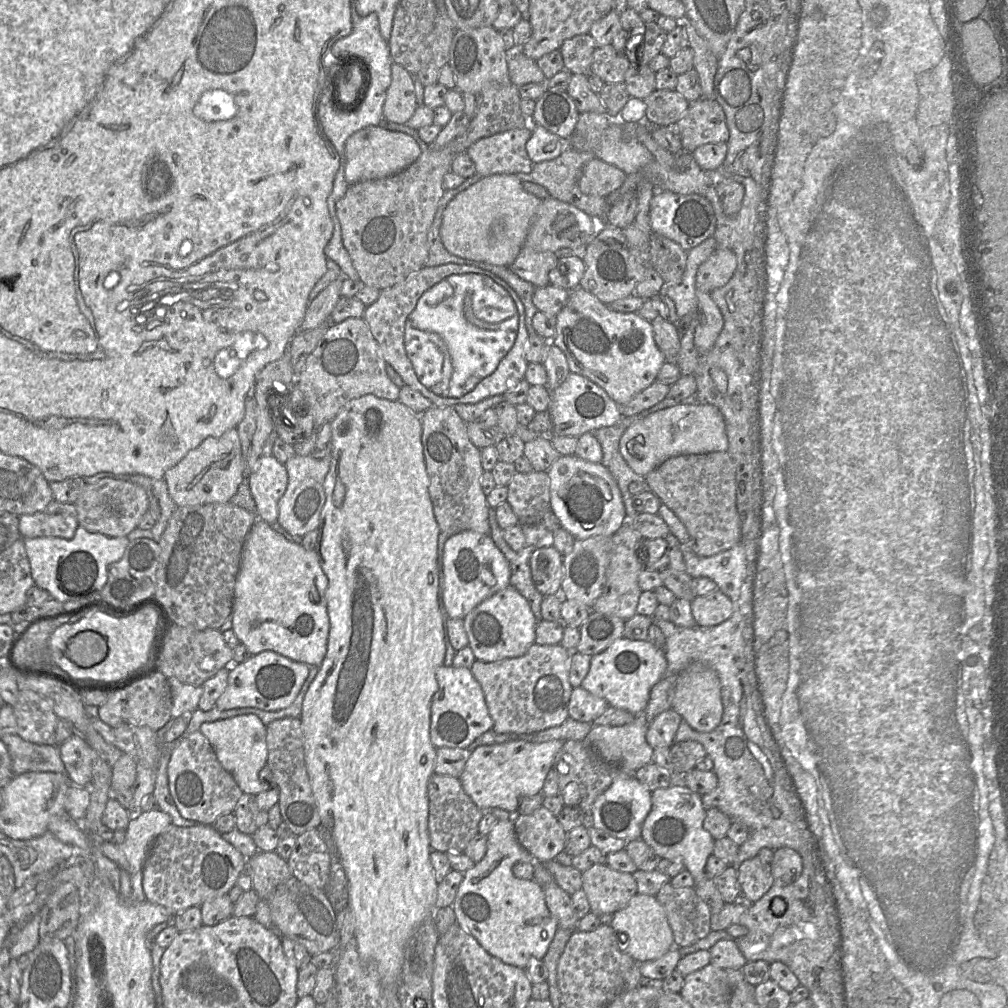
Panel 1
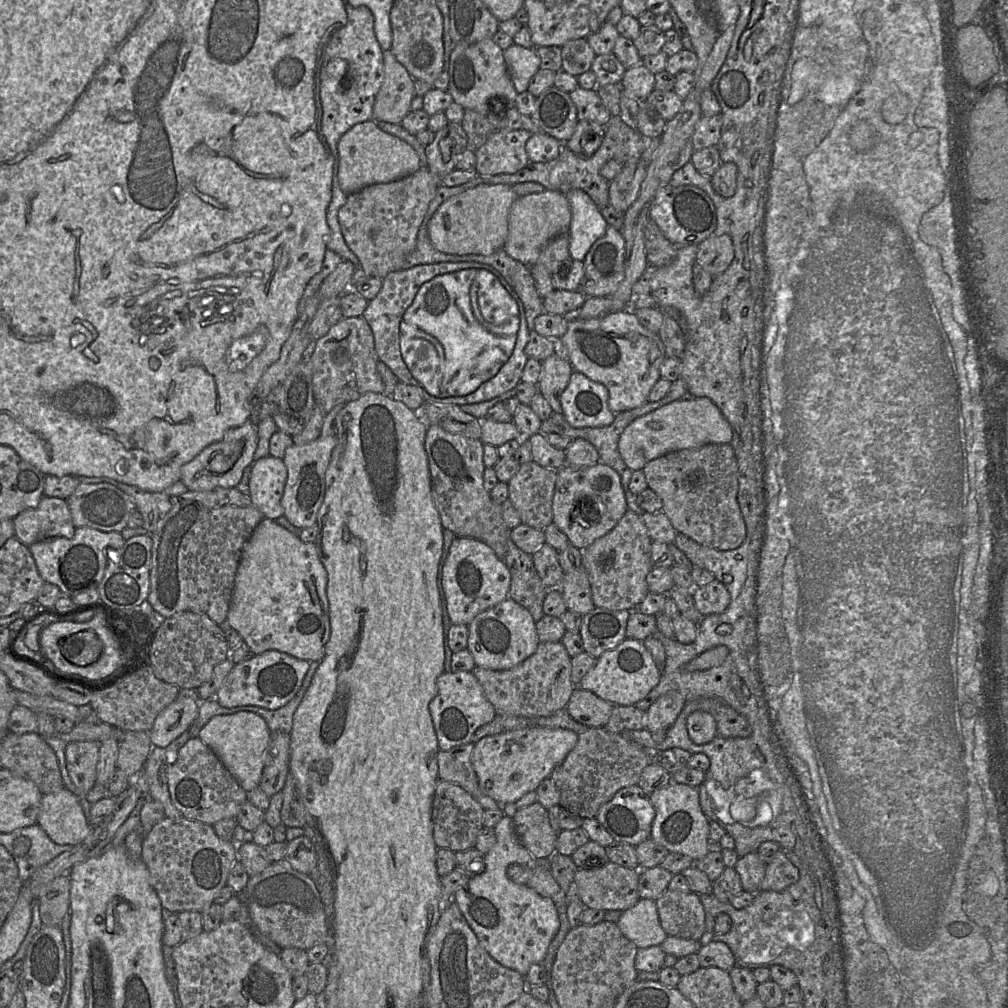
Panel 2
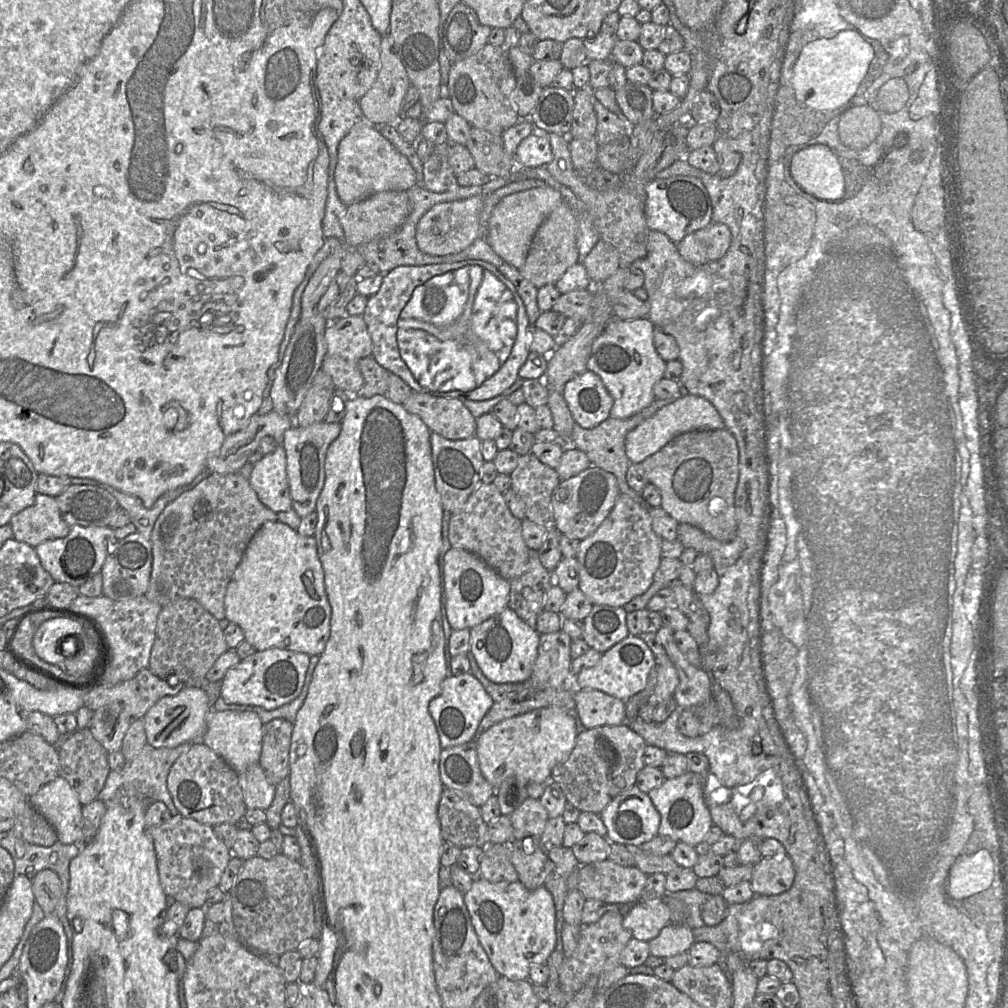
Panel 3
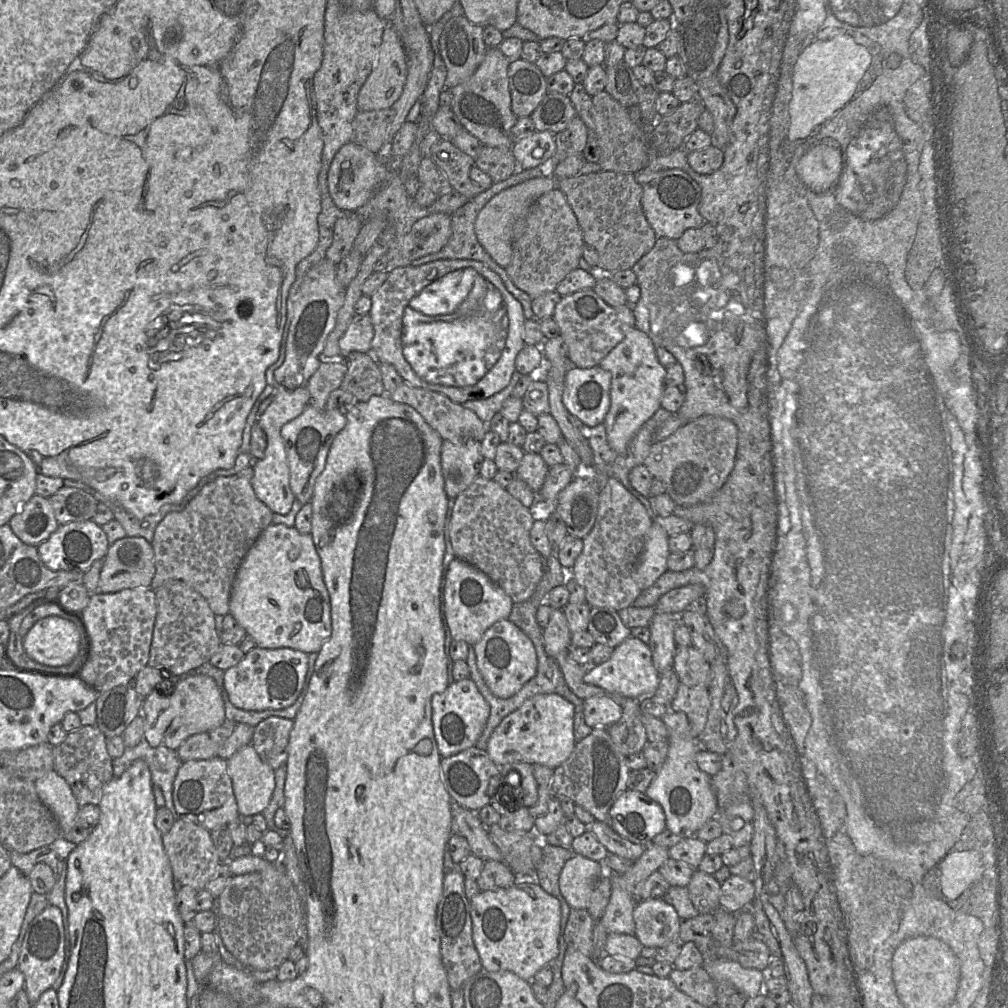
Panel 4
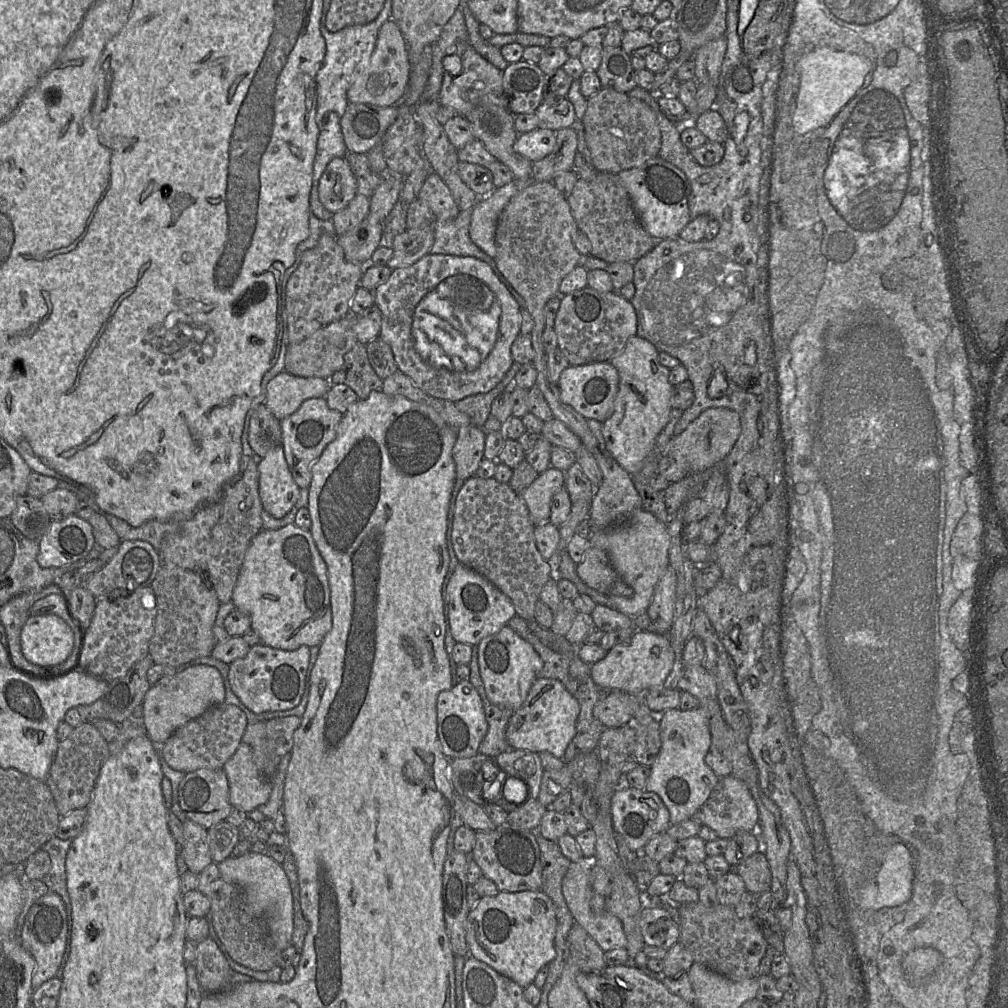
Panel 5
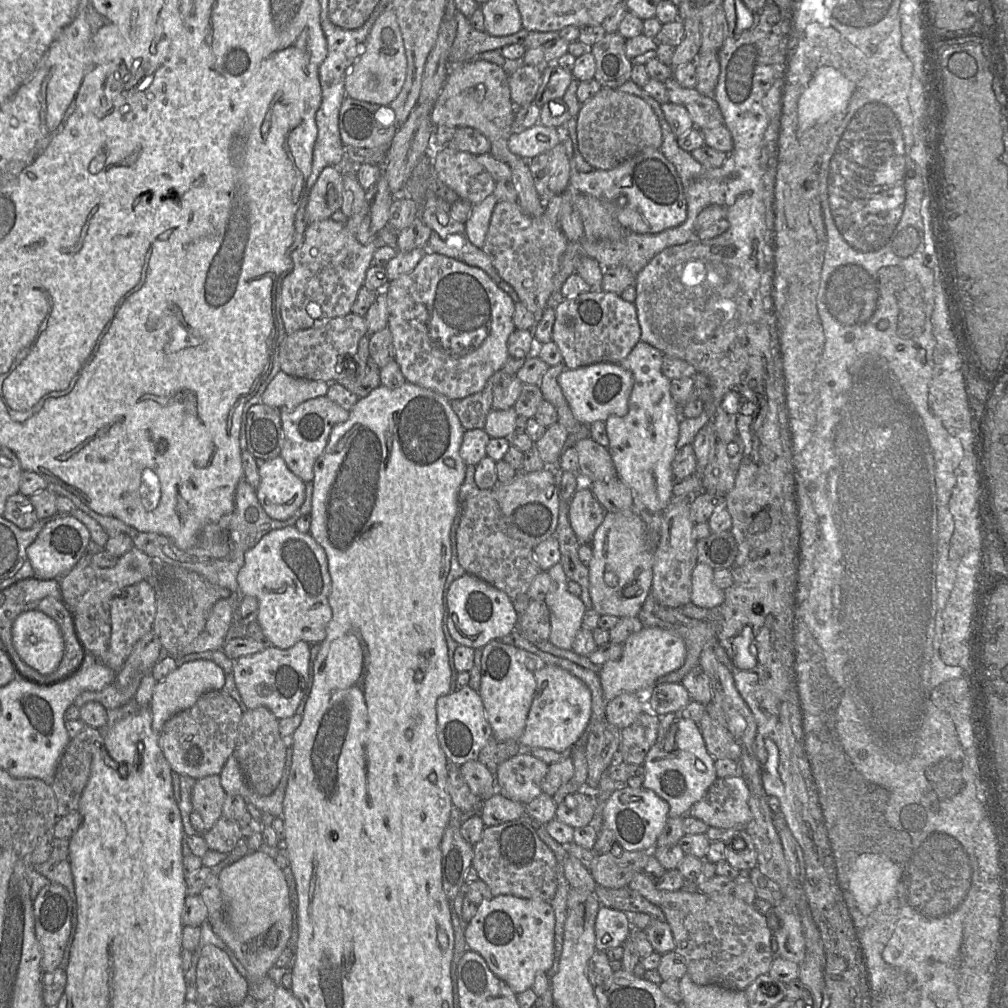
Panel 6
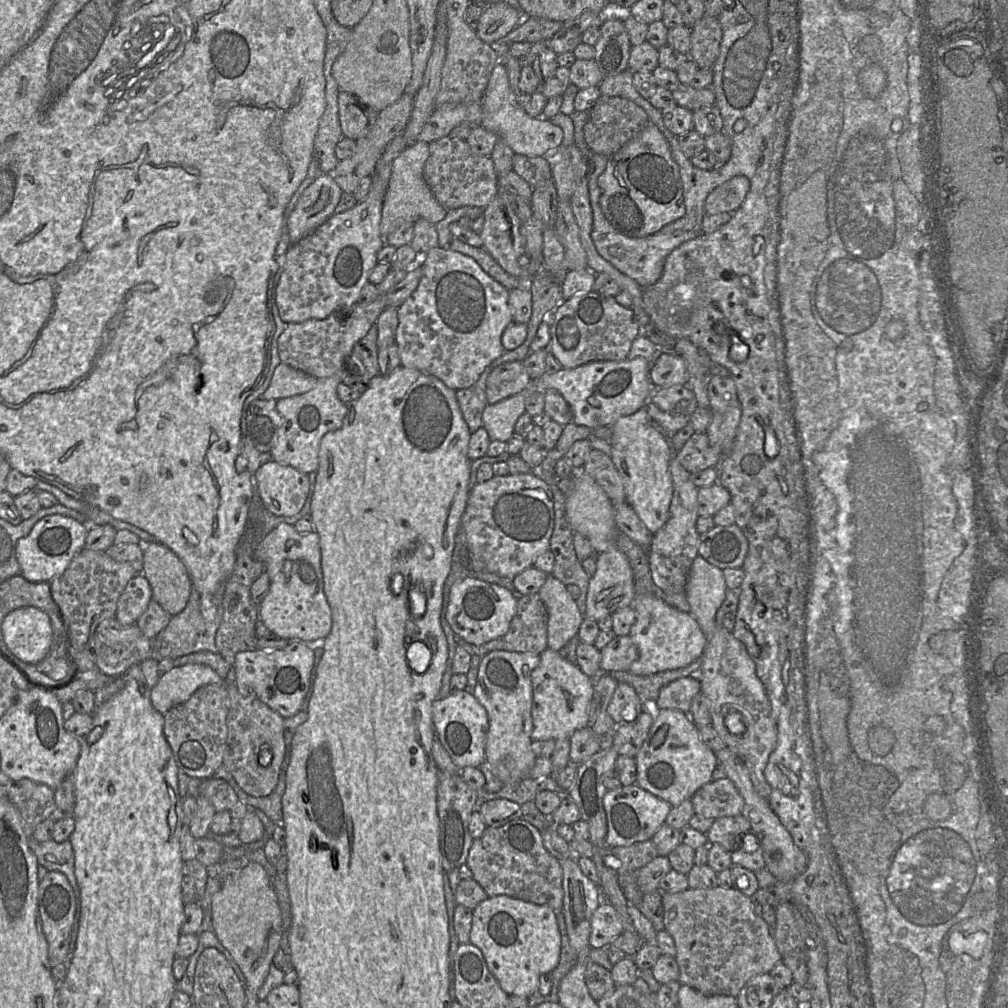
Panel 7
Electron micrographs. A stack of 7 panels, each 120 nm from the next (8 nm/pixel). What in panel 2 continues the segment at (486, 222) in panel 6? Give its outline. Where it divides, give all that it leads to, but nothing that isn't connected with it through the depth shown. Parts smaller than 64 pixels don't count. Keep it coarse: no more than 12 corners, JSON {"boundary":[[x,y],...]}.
{"boundary":[[552,190],[519,197],[503,250],[532,266],[569,234],[571,209]]}

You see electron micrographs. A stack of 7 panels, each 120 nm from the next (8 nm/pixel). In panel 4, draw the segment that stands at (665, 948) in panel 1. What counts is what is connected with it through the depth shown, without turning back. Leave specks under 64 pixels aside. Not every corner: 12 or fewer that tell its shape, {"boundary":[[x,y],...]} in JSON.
{"boundary":[[664,899],[639,900],[634,935],[644,947],[678,940],[681,919]]}

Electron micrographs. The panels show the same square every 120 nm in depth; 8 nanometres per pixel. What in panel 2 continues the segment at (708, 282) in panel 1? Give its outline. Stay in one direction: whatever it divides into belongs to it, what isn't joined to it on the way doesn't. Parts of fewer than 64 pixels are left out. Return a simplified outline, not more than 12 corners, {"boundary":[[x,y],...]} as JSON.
{"boundary":[[712,234],[698,244],[696,263],[713,277],[733,258],[732,239]]}

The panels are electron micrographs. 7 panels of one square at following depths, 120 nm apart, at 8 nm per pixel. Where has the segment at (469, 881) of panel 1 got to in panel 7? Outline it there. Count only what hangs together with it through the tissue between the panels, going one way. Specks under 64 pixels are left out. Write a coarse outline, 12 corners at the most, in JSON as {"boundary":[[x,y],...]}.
{"boundary":[[506,895],[475,907],[469,943],[528,999],[561,955],[554,910]]}

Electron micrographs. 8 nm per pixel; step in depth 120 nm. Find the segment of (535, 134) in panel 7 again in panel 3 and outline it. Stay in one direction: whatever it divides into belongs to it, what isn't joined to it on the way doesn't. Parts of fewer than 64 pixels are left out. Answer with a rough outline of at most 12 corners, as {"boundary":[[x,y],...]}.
{"boundary":[[532,133],[521,141],[518,167],[545,168],[553,160],[546,137]]}

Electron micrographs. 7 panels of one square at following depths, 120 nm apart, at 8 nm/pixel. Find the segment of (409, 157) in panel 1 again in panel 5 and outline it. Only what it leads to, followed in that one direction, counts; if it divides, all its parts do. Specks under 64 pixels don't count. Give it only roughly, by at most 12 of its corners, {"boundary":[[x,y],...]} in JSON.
{"boundary":[[346,158],[332,159],[318,185],[331,213],[357,194]]}

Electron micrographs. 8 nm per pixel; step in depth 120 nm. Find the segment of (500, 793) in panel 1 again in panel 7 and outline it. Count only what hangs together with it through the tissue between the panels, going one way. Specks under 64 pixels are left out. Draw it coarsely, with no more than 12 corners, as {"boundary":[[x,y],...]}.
{"boundary":[[545,649],[531,672],[532,741],[588,726],[591,678]]}

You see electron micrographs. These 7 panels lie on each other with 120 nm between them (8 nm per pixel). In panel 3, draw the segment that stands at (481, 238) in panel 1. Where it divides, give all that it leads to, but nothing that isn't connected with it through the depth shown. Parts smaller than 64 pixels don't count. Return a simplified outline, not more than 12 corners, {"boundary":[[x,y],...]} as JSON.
{"boundary":[[485,196],[425,213],[416,242],[431,256],[456,254],[479,235]]}

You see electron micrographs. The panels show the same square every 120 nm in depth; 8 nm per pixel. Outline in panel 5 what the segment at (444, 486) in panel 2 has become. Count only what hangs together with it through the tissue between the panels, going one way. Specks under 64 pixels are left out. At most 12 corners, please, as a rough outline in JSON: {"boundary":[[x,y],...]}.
{"boundary":[[460,427],[452,449],[456,479],[474,476],[486,431]]}

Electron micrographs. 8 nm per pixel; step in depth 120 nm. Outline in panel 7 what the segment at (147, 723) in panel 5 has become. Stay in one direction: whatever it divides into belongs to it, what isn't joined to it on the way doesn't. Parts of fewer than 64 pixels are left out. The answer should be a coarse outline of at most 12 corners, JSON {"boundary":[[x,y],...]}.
{"boundary":[[207,665],[174,667],[151,689],[164,716],[196,690],[224,680]]}

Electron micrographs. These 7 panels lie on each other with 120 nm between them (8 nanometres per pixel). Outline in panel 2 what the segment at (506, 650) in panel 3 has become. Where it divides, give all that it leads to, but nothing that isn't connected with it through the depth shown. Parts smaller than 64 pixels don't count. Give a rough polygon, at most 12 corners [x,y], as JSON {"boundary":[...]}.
{"boundary":[[510,598],[468,625],[476,666],[509,670],[540,641],[536,622]]}

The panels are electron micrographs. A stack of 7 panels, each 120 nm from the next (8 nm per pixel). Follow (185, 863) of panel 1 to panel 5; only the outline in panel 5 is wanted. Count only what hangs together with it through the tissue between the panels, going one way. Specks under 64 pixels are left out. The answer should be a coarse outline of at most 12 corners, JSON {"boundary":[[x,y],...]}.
{"boundary":[[183,822],[181,854],[200,874],[213,862],[207,829]]}

